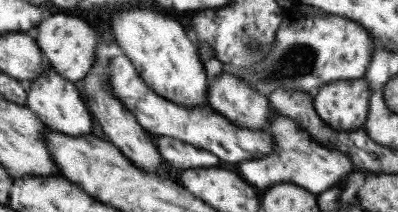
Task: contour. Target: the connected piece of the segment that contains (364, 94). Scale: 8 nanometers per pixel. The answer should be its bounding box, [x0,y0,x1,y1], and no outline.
[312,79,369,131]

